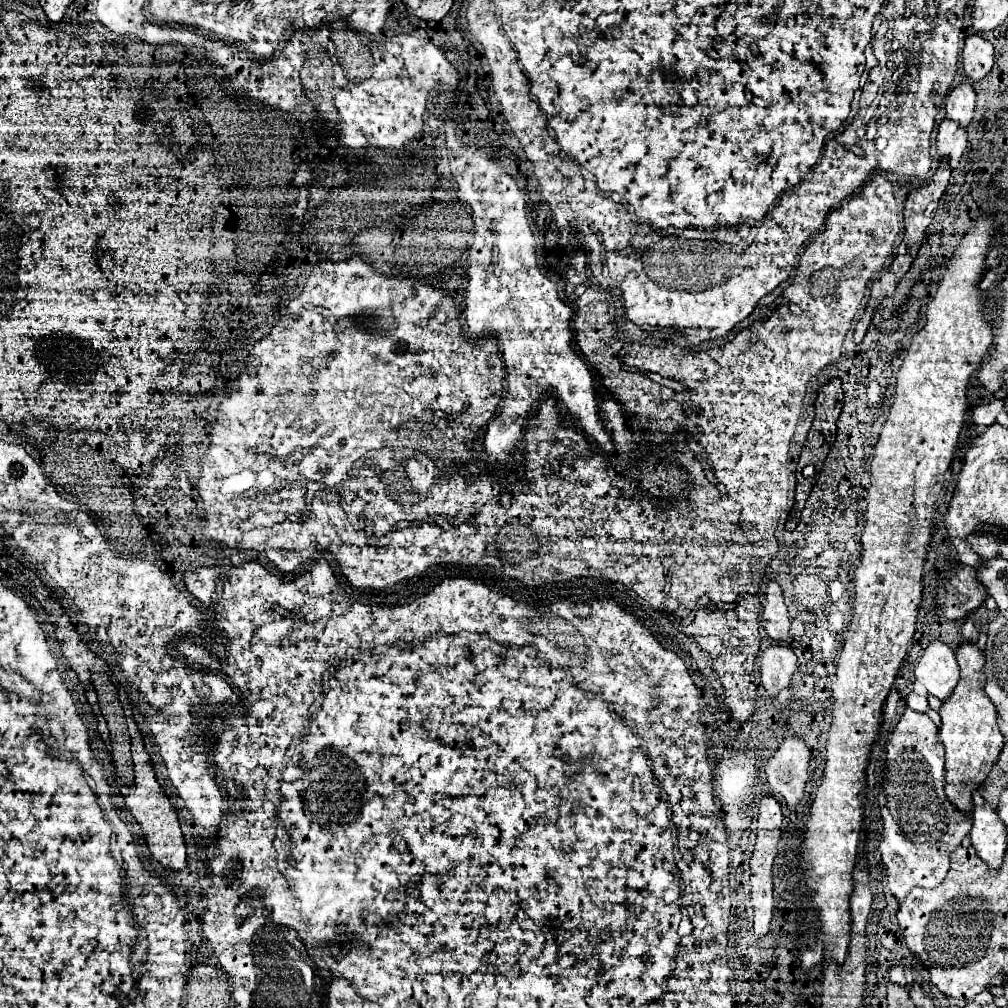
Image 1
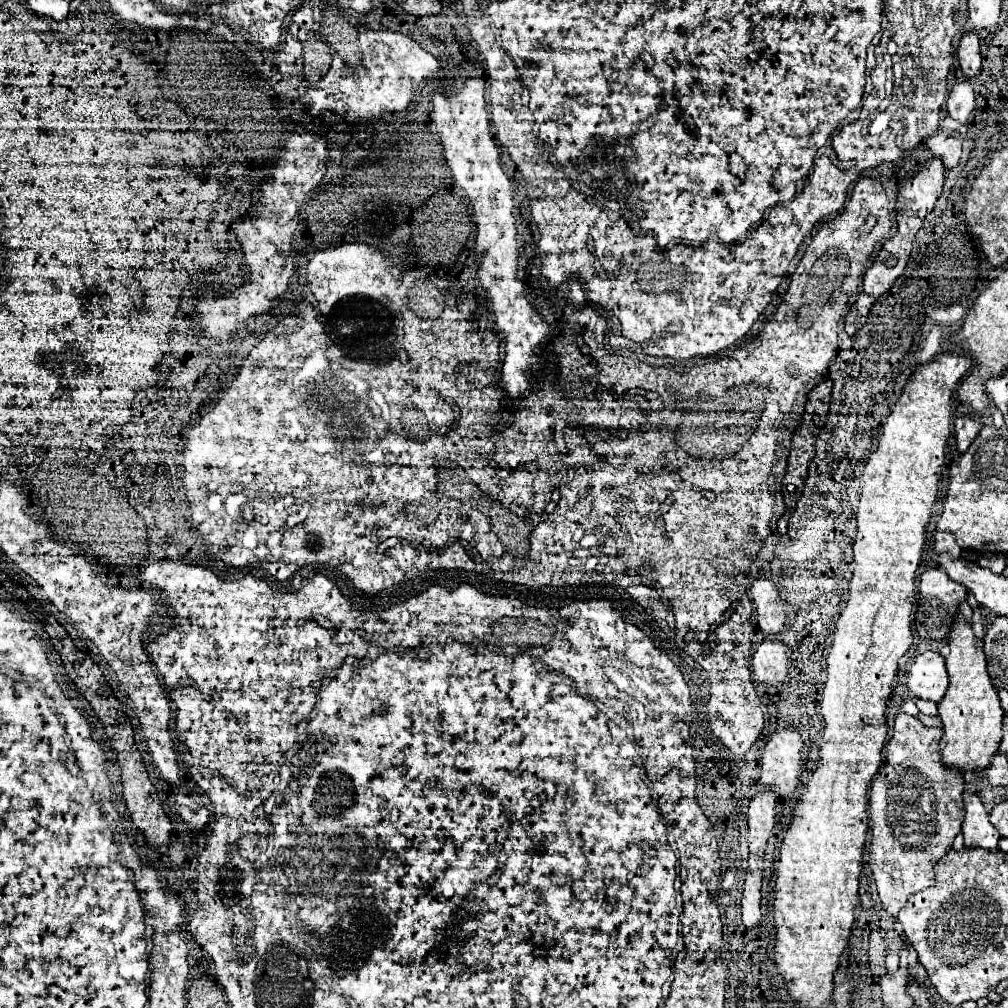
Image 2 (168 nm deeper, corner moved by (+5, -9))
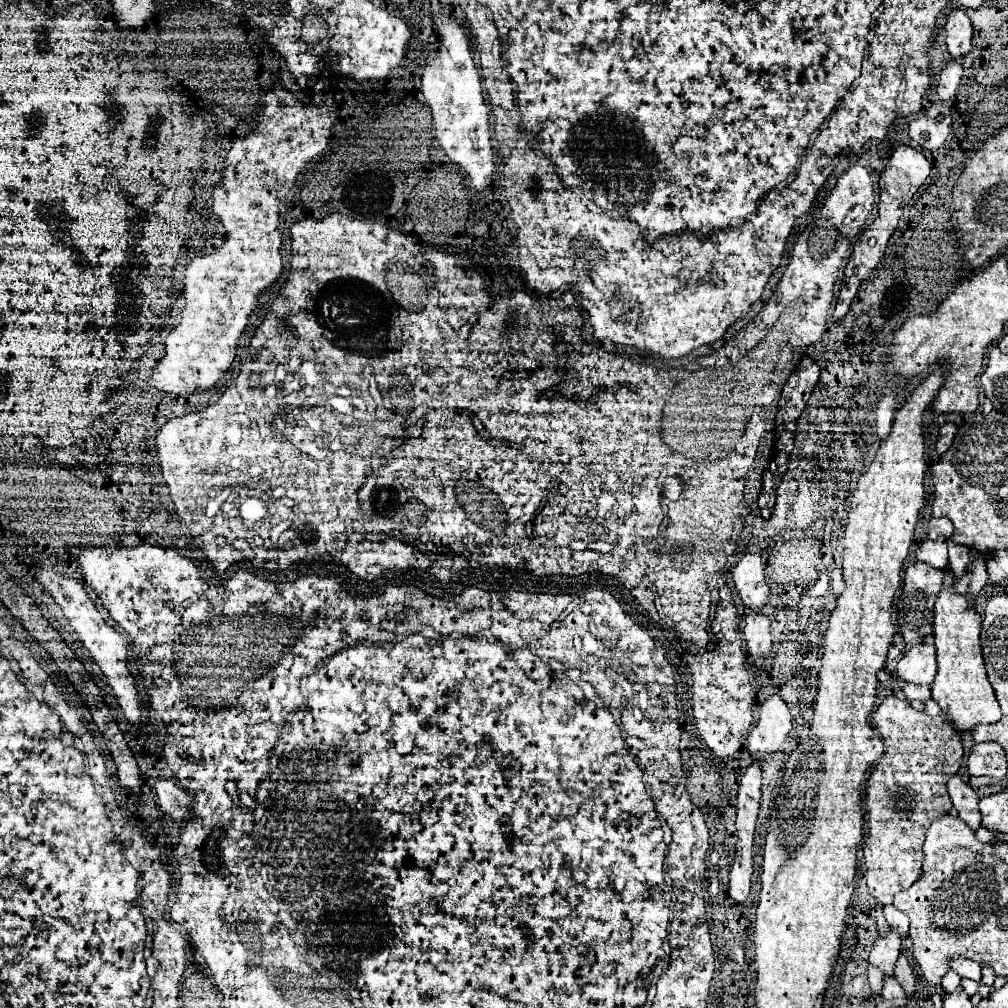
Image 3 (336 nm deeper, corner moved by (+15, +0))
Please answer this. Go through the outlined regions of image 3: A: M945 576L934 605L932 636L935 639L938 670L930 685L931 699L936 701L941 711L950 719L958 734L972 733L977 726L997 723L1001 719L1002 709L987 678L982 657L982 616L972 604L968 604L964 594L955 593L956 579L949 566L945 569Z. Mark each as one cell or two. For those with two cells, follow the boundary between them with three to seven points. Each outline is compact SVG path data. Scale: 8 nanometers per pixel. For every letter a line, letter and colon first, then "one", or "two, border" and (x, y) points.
A: one

